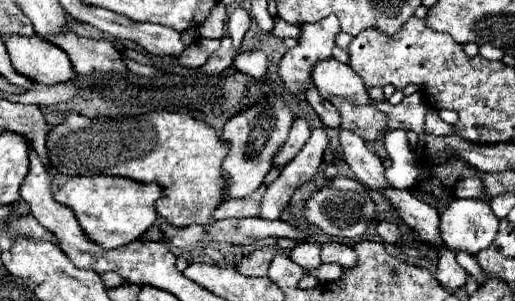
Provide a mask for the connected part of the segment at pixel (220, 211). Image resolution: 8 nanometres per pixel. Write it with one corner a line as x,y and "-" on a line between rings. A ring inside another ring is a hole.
261,184
255,192
251,192
249,196
245,198
231,198
231,200
225,200
215,212
215,220
221,220
221,218
245,218
245,216
259,216
261,212
261,200
267,192
267,184

